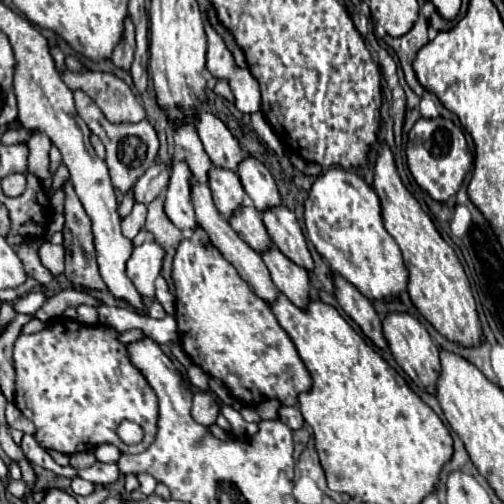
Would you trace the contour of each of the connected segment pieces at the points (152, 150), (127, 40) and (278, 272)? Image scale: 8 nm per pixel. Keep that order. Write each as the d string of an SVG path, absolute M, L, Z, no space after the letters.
M74 90L74 102L76 102L78 116L88 124L88 128L106 146L106 164L110 170L112 186L116 190L120 190L122 194L126 194L134 186L134 182L152 166L152 162L158 156L158 136L156 136L154 128L150 126L148 120L142 120L136 124L112 124L112 122L108 122L106 116L102 114L102 110L96 106L96 102L92 102L92 98L88 98L88 94L84 94L82 90Z
M126 18L124 20L124 34L122 34L120 42L116 44L116 50L112 52L112 62L118 68L130 70L130 64L132 64L132 58L134 58L134 48L136 48L136 42L134 42L134 26L132 26L132 20Z
M270 246L260 256L262 256L262 260L264 260L264 264L272 276L274 286L280 292L284 292L292 304L304 308L308 298L310 298L308 272L302 266L288 260L276 246Z

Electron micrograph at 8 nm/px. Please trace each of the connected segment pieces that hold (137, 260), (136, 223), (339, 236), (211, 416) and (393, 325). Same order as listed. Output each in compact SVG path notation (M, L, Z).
M146 240L142 246L134 248L130 260L126 262L128 278L134 282L136 290L150 300L154 300L154 280L160 274L162 258L164 248L154 240Z
M134 204L132 214L122 220L122 234L128 240L132 240L140 232L140 228L144 226L144 220L146 220L146 206L144 204Z
M330 168L324 174L320 174L306 200L306 230L320 252L320 256L328 262L330 270L344 276L348 282L352 282L364 296L370 300L390 300L406 290L408 284L408 270L404 268L400 248L396 240L386 232L382 214L380 214L380 200L376 192L354 172L346 172L344 168Z
M198 390L194 394L194 406L192 406L194 420L204 424L204 426L212 426L216 422L218 414L220 414L220 406L218 406L216 396L212 392Z
M390 312L390 314L386 314L382 318L382 332L384 332L388 348L390 348L392 356L394 356L394 360L398 362L398 366L422 390L434 392L436 380L438 380L438 372L440 372L440 350L438 350L438 346L432 344L430 334L424 328L424 324L420 324L420 320L414 318L412 314L408 314L408 312Z

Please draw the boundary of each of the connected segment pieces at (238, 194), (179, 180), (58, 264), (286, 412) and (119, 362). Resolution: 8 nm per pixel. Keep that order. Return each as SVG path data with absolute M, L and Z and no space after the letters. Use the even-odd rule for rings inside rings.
M212 166L208 172L208 186L212 190L214 204L222 216L230 218L230 214L238 206L242 206L244 188L240 186L240 178L234 170Z
M186 162L172 164L172 176L166 190L166 214L180 230L196 230L198 226L190 202L190 168Z
M44 240L40 246L40 258L42 258L42 264L50 270L54 278L64 274L64 248L62 246L56 246Z
M280 406L278 418L292 430L298 430L304 424L304 418L296 406Z
M66 316L52 318L50 324L30 336L18 336L14 344L14 368L16 368L16 390L14 390L14 404L16 408L32 420L36 426L34 438L36 442L46 450L56 450L62 454L80 454L80 452L92 452L100 444L114 444L124 454L138 454L144 452L156 438L158 430L158 398L152 386L148 386L148 380L140 370L130 362L126 344L118 340L120 332L106 324L86 326L76 320L70 320ZM130 420L142 426L144 440L136 446L124 444L116 428L120 422Z

